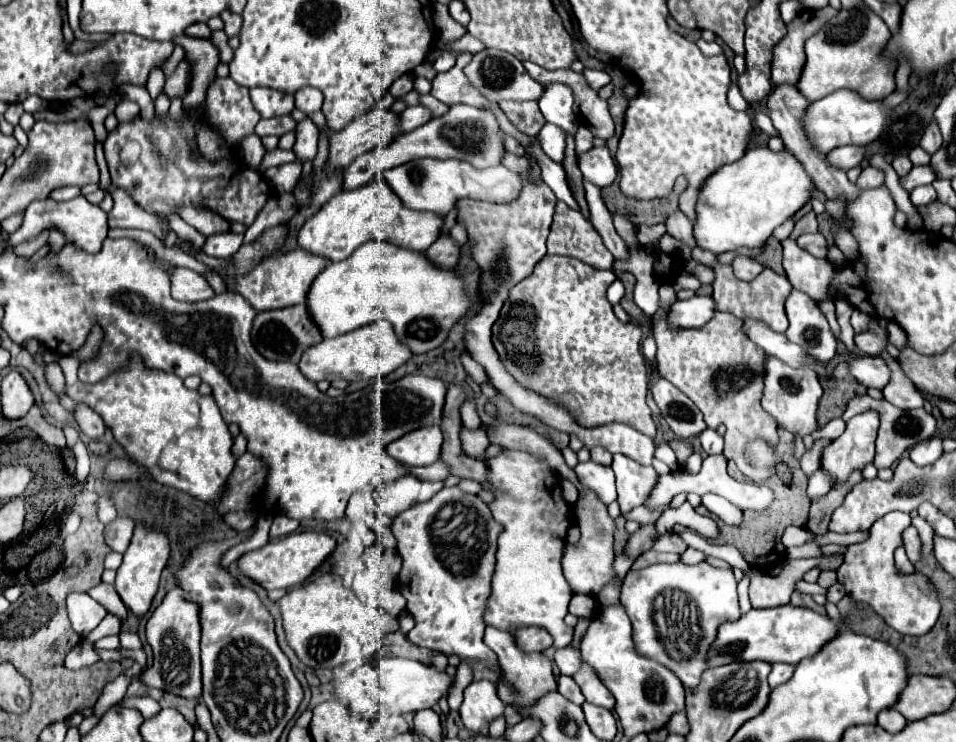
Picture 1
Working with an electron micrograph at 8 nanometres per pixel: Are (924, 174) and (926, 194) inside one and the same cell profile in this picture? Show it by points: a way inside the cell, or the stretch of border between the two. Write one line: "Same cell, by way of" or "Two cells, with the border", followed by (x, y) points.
Two cells, with the border (909, 194), (916, 187), (932, 184)

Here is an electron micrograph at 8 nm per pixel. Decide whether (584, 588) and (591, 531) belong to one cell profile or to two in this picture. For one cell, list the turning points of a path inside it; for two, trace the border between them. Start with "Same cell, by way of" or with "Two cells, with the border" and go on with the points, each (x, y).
Same cell, by way of (582, 581), (593, 552)

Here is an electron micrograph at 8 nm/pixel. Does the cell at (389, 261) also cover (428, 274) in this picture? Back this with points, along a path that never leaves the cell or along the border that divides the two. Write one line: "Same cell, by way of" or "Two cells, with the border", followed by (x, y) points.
Same cell, by way of (415, 278)

